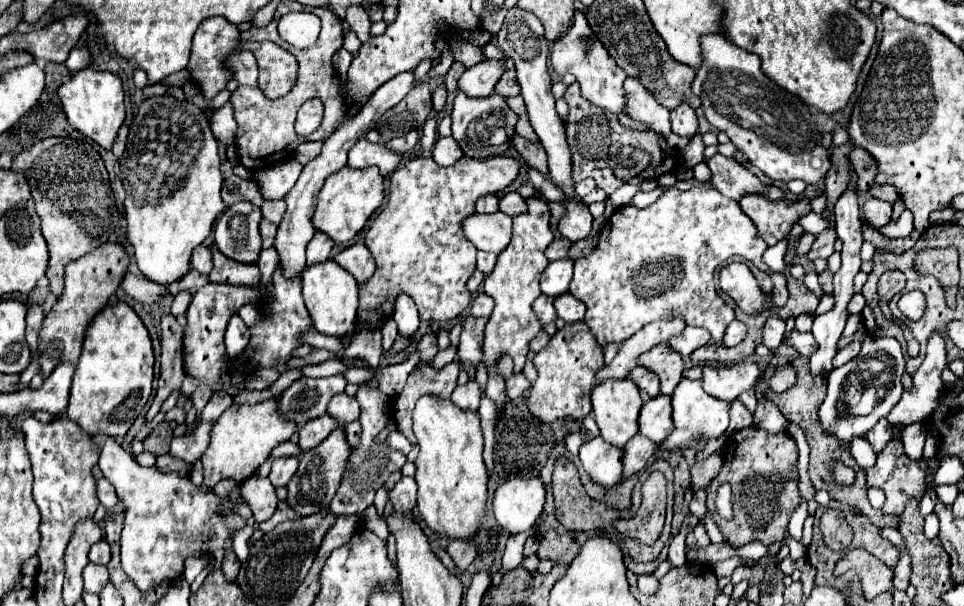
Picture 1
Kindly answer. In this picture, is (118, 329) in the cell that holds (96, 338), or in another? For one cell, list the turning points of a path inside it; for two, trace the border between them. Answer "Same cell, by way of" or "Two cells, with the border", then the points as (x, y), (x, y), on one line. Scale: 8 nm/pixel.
Same cell, by way of (109, 333)

